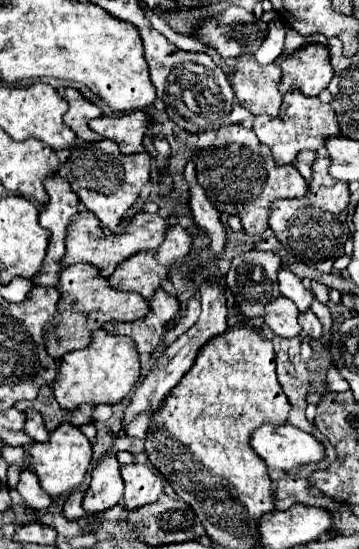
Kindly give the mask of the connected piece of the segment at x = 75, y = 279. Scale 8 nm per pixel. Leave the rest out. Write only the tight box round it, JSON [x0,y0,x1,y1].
[47,263,149,359]

